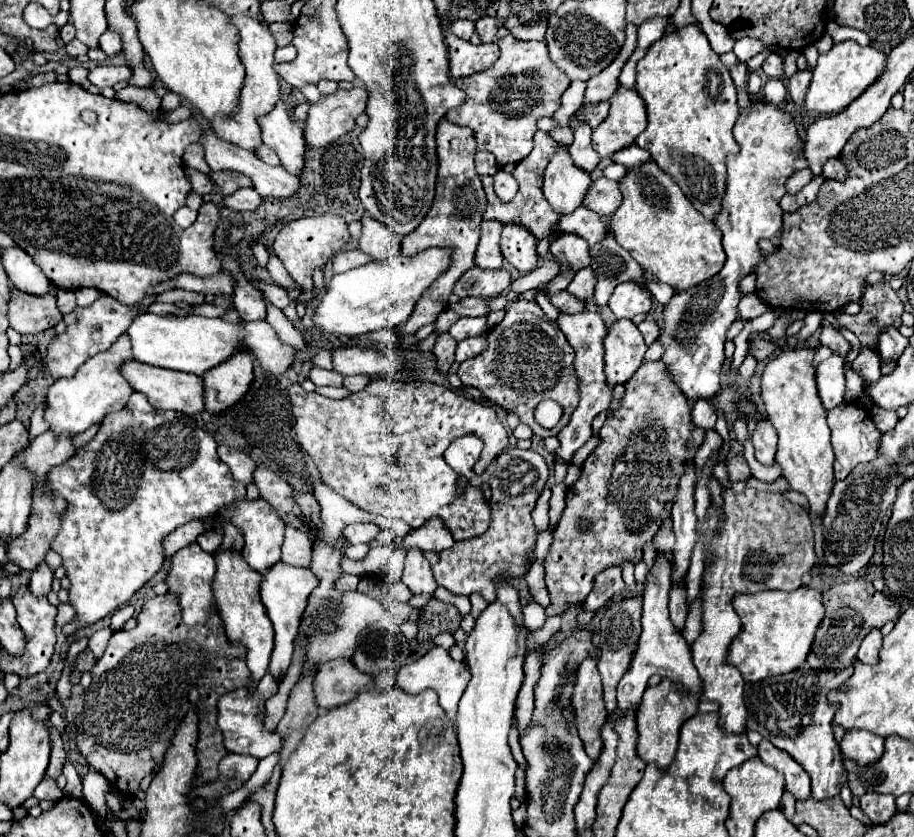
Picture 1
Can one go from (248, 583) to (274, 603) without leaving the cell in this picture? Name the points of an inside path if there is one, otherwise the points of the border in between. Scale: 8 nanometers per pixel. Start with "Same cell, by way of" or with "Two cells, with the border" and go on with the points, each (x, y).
Two cells, with the border (263, 575), (263, 581), (260, 585), (261, 602), (265, 607), (267, 616), (271, 619), (271, 622), (274, 626), (274, 652), (271, 654), (269, 673)

